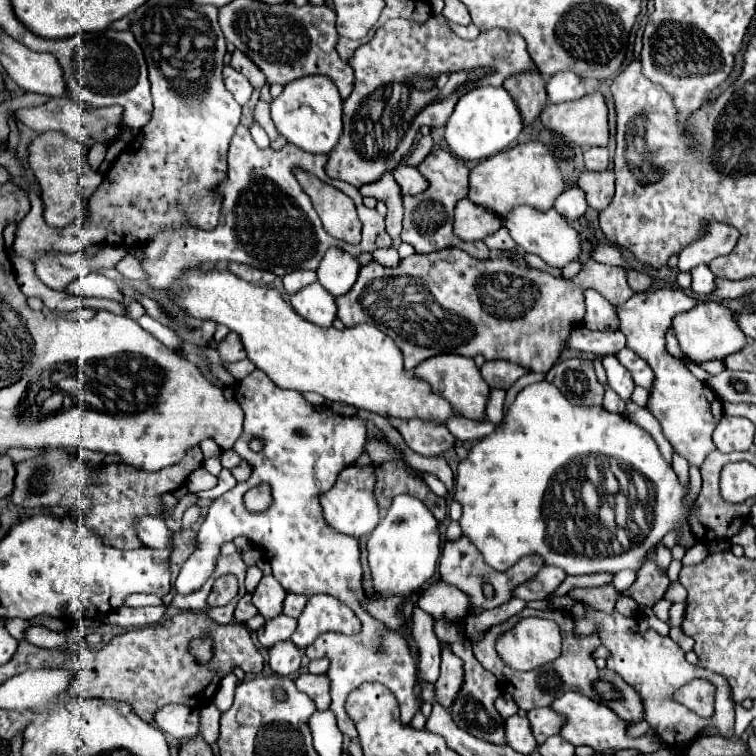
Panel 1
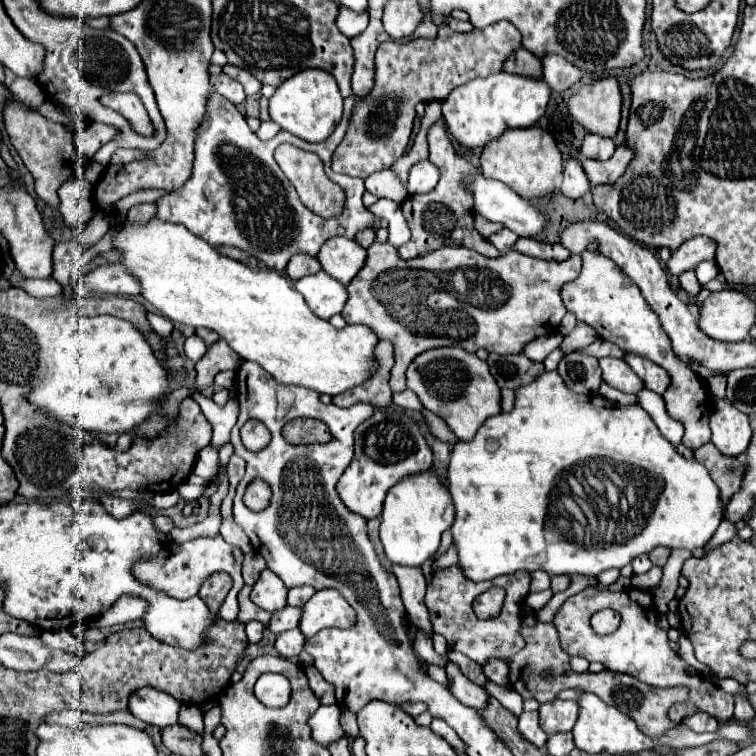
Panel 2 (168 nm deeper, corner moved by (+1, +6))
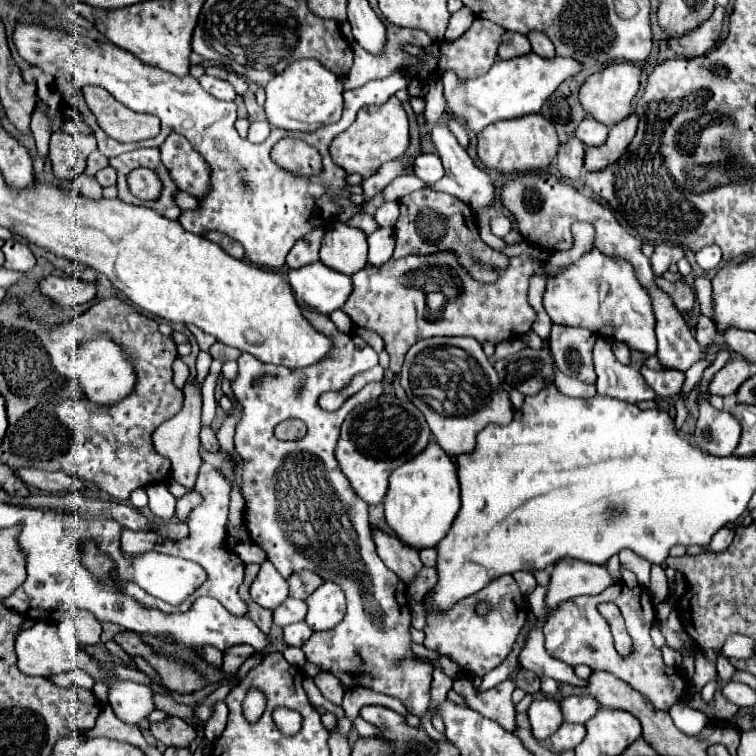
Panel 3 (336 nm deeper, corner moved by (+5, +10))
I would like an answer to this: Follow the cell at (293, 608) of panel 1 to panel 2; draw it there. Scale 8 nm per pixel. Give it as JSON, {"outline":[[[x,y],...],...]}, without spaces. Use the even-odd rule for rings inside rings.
{"outline":[[[292,587],[288,591],[288,605],[292,607],[304,607],[304,603],[316,593],[314,587]]]}

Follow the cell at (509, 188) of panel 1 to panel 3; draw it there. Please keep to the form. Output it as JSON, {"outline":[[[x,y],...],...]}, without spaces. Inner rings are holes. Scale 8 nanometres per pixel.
{"outline":[[[540,113],[516,117],[516,119],[508,119],[508,121],[496,121],[494,125],[488,125],[478,135],[478,155],[480,155],[482,163],[498,169],[502,173],[544,169],[556,157],[558,145],[560,145],[560,141],[558,141],[554,125],[548,119],[544,119]]]}

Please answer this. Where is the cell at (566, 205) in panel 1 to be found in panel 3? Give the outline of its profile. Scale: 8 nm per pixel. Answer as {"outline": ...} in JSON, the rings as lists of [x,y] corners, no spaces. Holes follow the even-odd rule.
{"outline":[[[570,137],[566,143],[560,145],[558,155],[556,155],[556,165],[558,165],[564,179],[576,181],[582,175],[584,151],[586,151],[584,143],[576,137]]]}

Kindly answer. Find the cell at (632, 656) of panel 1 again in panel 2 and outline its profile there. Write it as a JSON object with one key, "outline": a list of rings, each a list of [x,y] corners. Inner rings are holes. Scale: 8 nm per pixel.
{"outline":[[[584,589],[570,599],[564,601],[560,611],[554,617],[554,625],[560,631],[560,643],[566,649],[568,655],[580,655],[588,661],[600,661],[606,669],[618,671],[618,673],[630,673],[632,677],[638,677],[646,681],[648,685],[688,685],[690,687],[690,701],[678,703],[668,709],[668,717],[672,723],[682,723],[686,717],[694,715],[696,711],[706,711],[718,721],[730,721],[734,717],[734,697],[726,691],[722,691],[716,683],[704,679],[696,671],[692,671],[680,655],[672,649],[668,633],[658,627],[658,611],[654,607],[652,595],[642,589],[624,589],[624,591],[596,591],[596,589]],[[610,607],[622,615],[622,623],[618,629],[610,635],[596,635],[592,631],[590,615]]]}

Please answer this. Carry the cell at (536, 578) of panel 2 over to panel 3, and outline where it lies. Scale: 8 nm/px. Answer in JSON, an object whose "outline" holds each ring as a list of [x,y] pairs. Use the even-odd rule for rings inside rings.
{"outline":[[[518,571],[518,573],[514,573],[512,577],[514,577],[514,581],[518,583],[518,587],[520,587],[520,591],[522,591],[524,595],[530,595],[530,593],[536,589],[536,579],[532,577],[532,573],[528,573],[528,571]]]}

